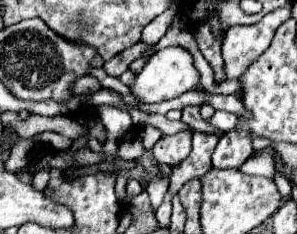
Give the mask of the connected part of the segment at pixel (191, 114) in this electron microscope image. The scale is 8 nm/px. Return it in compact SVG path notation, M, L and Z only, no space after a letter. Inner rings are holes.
M187 106L187 108L183 110L183 122L187 122L191 128L195 128L195 130L199 130L199 132L205 132L205 134L215 134L215 136L223 136L223 134L225 134L225 132L217 130L215 126L211 126L209 122L205 122L205 120L201 118L197 106Z

